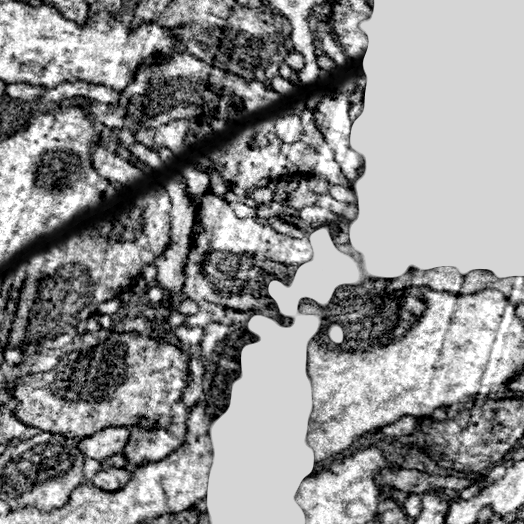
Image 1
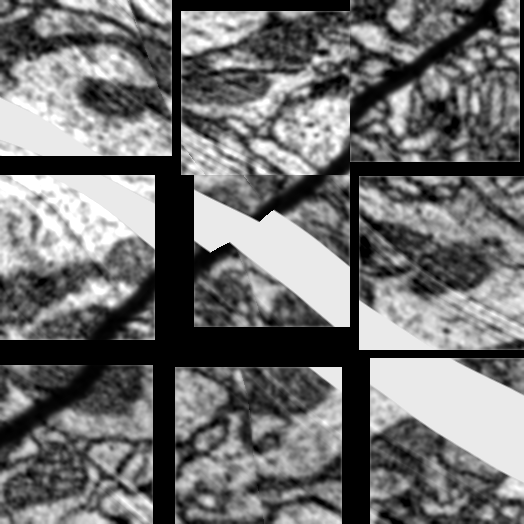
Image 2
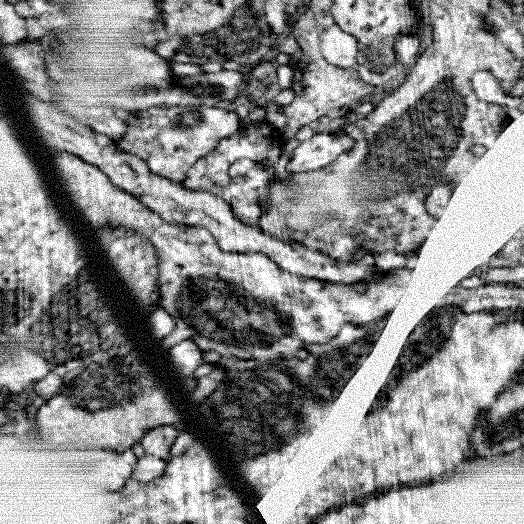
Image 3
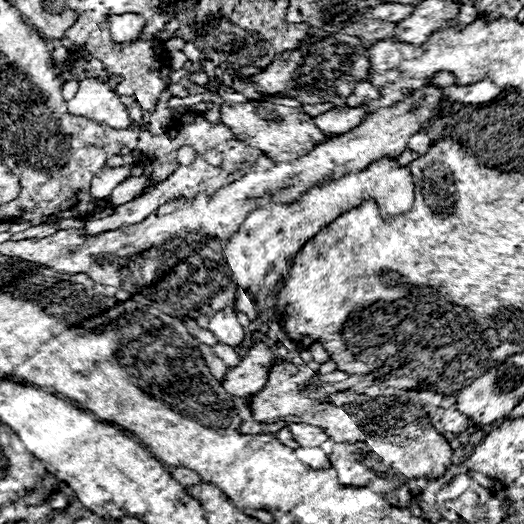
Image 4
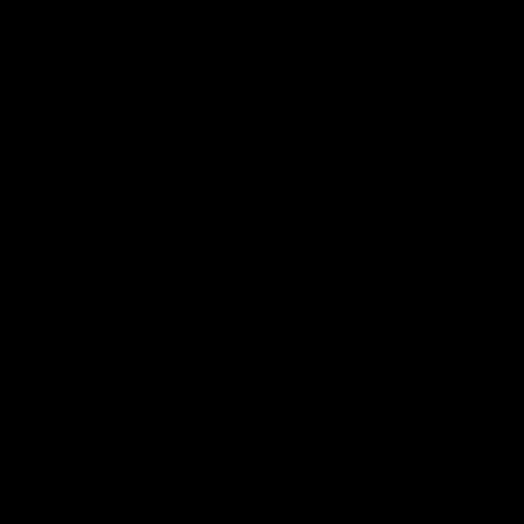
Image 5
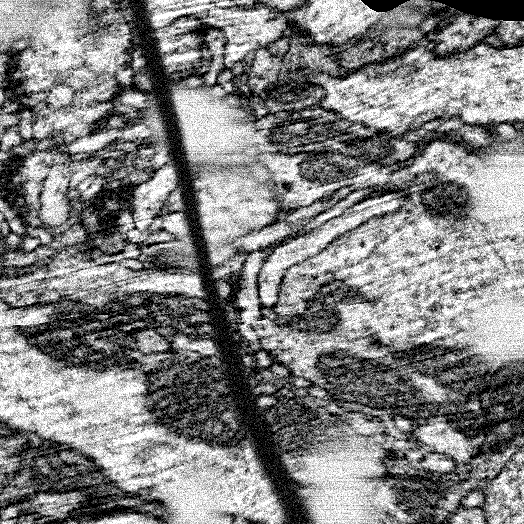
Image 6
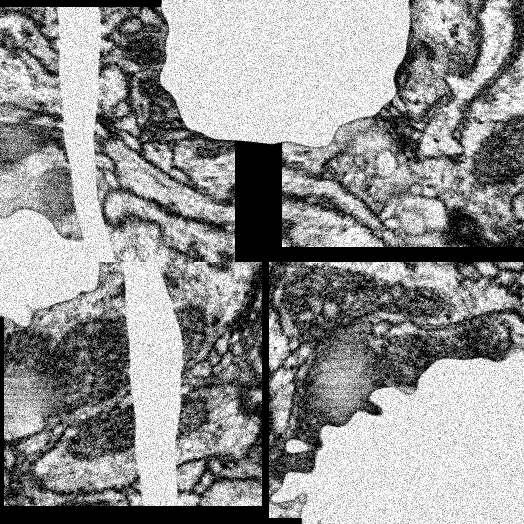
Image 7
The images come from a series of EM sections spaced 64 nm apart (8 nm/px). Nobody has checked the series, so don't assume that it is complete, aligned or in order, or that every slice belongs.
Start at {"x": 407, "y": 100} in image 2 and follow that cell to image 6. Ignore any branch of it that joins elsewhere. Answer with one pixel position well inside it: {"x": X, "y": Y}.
{"x": 148, "y": 198}

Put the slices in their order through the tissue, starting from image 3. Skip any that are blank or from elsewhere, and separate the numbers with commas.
3, 4, 7, 1, 6, 2

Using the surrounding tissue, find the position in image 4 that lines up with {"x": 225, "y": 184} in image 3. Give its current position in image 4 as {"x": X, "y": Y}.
{"x": 225, "y": 172}

